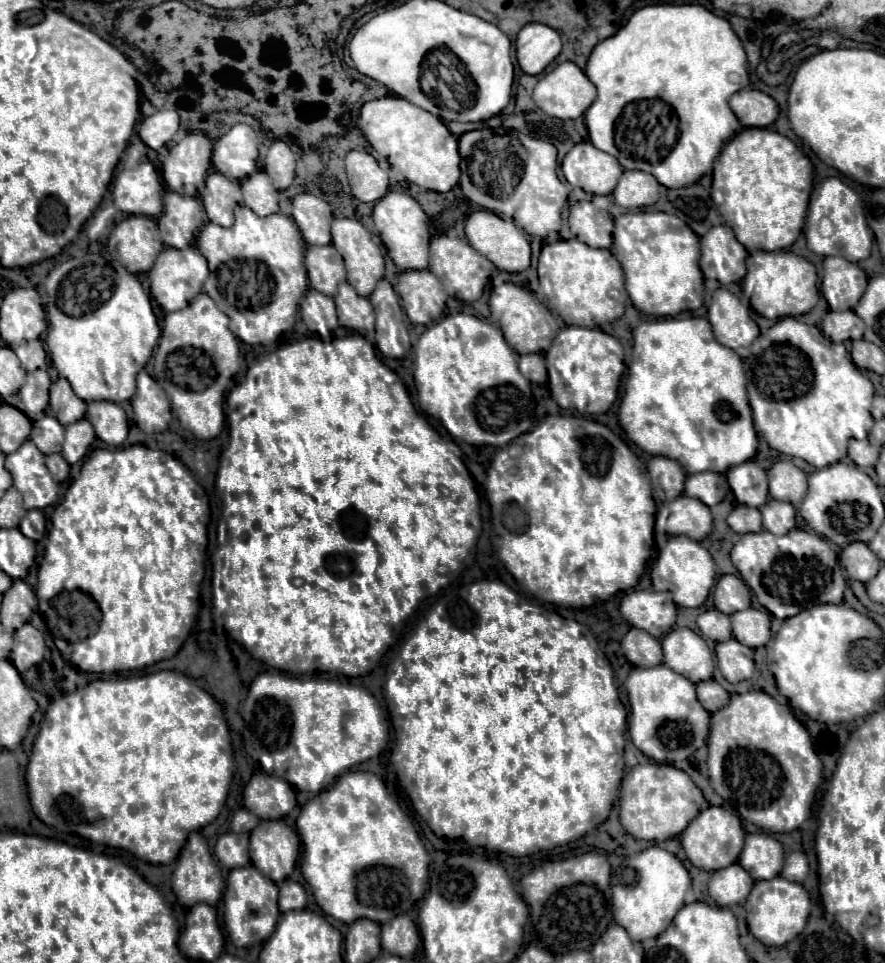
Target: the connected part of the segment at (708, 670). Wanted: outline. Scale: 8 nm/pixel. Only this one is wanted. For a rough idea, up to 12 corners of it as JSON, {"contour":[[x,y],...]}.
{"contour":[[691,628],[663,640],[665,664],[693,684],[711,680],[713,652]]}

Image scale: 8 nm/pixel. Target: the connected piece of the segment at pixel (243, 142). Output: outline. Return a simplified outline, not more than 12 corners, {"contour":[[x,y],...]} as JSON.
{"contour":[[235,124],[215,142],[213,166],[229,178],[257,170],[257,138]]}

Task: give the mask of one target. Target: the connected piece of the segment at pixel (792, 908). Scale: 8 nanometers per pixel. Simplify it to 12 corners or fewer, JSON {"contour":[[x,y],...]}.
{"contour":[[781,876],[755,882],[749,932],[783,946],[805,928],[811,900]]}

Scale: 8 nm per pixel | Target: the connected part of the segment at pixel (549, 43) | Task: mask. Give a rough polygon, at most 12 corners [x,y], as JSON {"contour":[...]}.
{"contour":[[527,24],[515,48],[521,70],[541,74],[561,54],[561,38]]}

